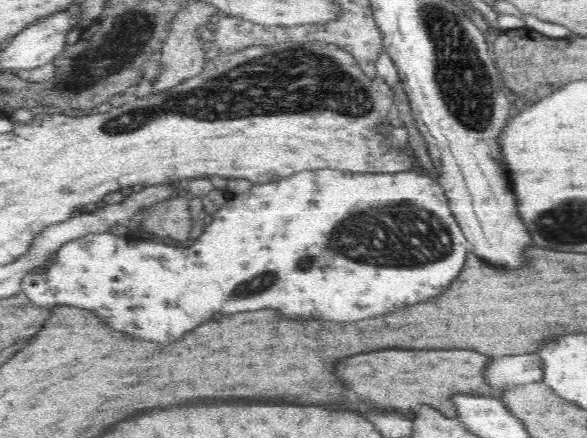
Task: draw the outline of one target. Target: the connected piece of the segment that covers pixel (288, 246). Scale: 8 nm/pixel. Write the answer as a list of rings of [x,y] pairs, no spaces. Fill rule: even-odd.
[[[334,169],[307,170],[293,173],[292,176],[286,178],[275,179],[265,185],[254,185],[244,193],[228,196],[226,203],[212,217],[212,222],[205,227],[204,232],[193,241],[190,247],[181,248],[149,237],[142,241],[127,241],[125,237],[115,236],[110,231],[87,233],[79,239],[65,243],[63,248],[57,251],[55,260],[52,260],[52,264],[47,267],[45,272],[29,271],[21,279],[21,292],[30,299],[31,303],[37,304],[41,308],[50,309],[65,305],[83,307],[87,311],[93,311],[97,317],[101,317],[105,321],[105,325],[109,325],[115,331],[123,331],[129,337],[137,337],[143,341],[159,341],[159,343],[183,337],[187,331],[195,329],[203,321],[209,321],[211,311],[231,315],[231,313],[241,313],[241,311],[277,309],[281,315],[285,315],[285,319],[297,319],[297,321],[309,321],[309,319],[327,319],[327,321],[337,321],[337,323],[361,321],[367,317],[377,317],[377,315],[383,315],[383,313],[389,313],[395,309],[405,309],[407,305],[417,305],[417,303],[425,303],[433,297],[439,297],[451,285],[451,281],[455,281],[461,275],[465,261],[467,261],[469,243],[451,213],[444,189],[436,182],[435,177],[425,171],[415,169],[415,171],[401,173],[351,173]],[[265,273],[271,273],[275,277],[273,283],[263,291],[255,291],[251,287],[251,283]]]

